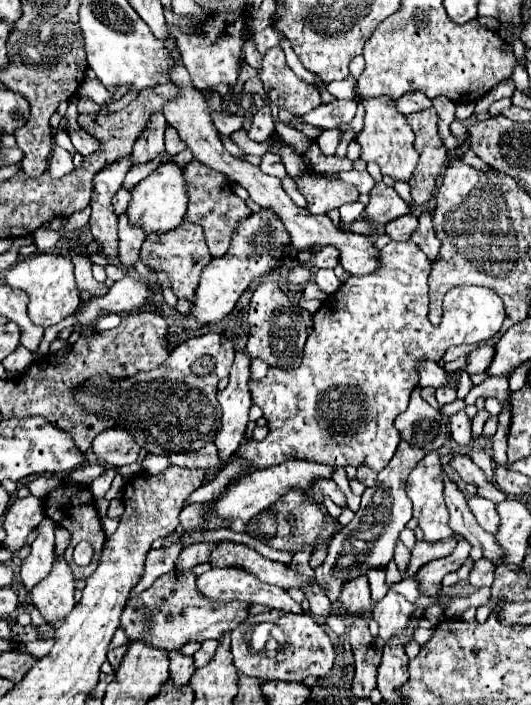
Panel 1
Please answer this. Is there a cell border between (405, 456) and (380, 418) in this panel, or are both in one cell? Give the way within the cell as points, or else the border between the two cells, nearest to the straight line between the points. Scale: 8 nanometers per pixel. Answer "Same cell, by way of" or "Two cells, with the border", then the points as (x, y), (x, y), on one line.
Two cells, with the border (379, 471), (389, 464), (402, 441)

